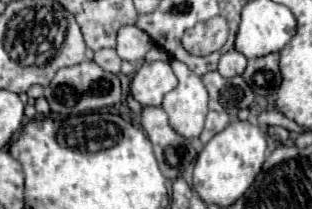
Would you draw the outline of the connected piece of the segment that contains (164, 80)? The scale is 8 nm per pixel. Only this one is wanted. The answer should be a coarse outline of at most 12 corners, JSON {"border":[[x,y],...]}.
{"border":[[144,62],[130,82],[142,106],[160,106],[178,80],[168,62]]}

